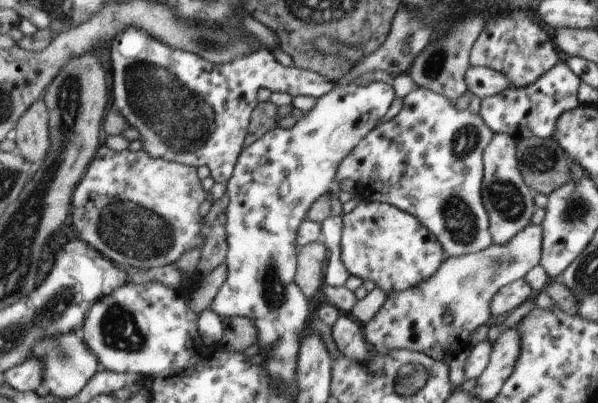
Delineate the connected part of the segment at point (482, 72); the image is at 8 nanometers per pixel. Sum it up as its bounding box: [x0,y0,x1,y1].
[465,65,511,99]

